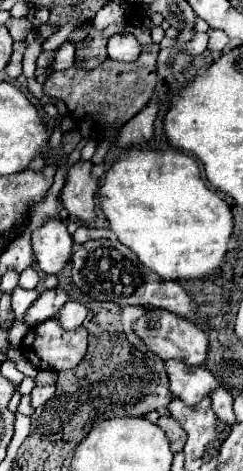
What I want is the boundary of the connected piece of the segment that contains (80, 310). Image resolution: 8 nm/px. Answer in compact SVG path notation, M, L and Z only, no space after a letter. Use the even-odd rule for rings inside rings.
M68 301L62 311L58 313L58 321L66 327L66 329L76 329L84 323L86 319L86 307L78 301Z

